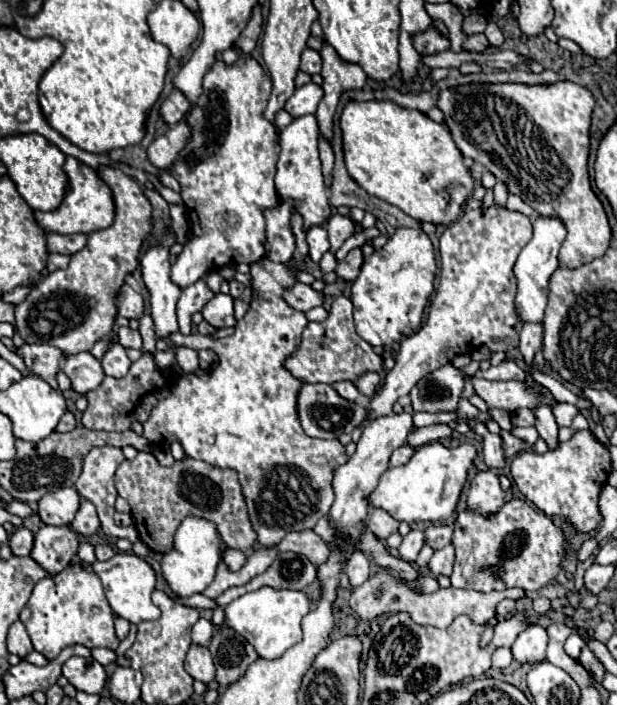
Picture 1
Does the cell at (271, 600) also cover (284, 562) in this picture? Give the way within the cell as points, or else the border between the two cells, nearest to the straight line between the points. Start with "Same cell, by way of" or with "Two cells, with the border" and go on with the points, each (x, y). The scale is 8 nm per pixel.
Two cells, with the border (232, 601), (241, 597), (241, 595), (245, 595), (245, 593), (261, 589), (261, 587), (272, 587), (276, 590), (290, 589), (302, 591)

